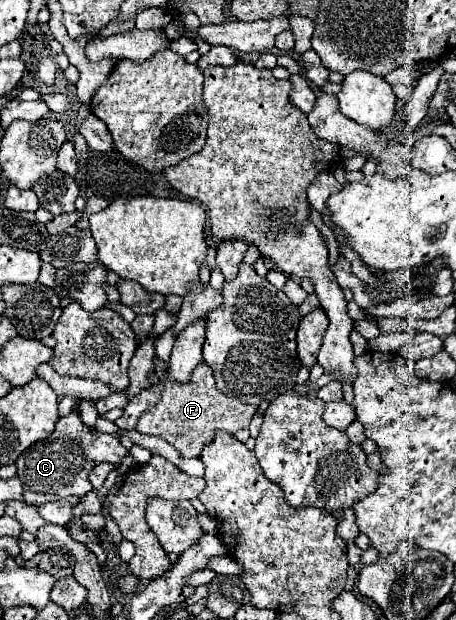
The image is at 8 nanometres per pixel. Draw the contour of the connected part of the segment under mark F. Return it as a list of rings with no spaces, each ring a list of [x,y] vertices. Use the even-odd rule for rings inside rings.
[[[198,363],[188,383],[176,383],[172,379],[164,381],[160,401],[140,415],[136,431],[142,435],[162,437],[172,447],[176,447],[182,457],[200,457],[202,447],[214,437],[216,431],[236,433],[238,429],[248,427],[256,409],[258,407],[252,403],[244,403],[242,399],[222,393],[216,387],[212,369],[206,363]]]

